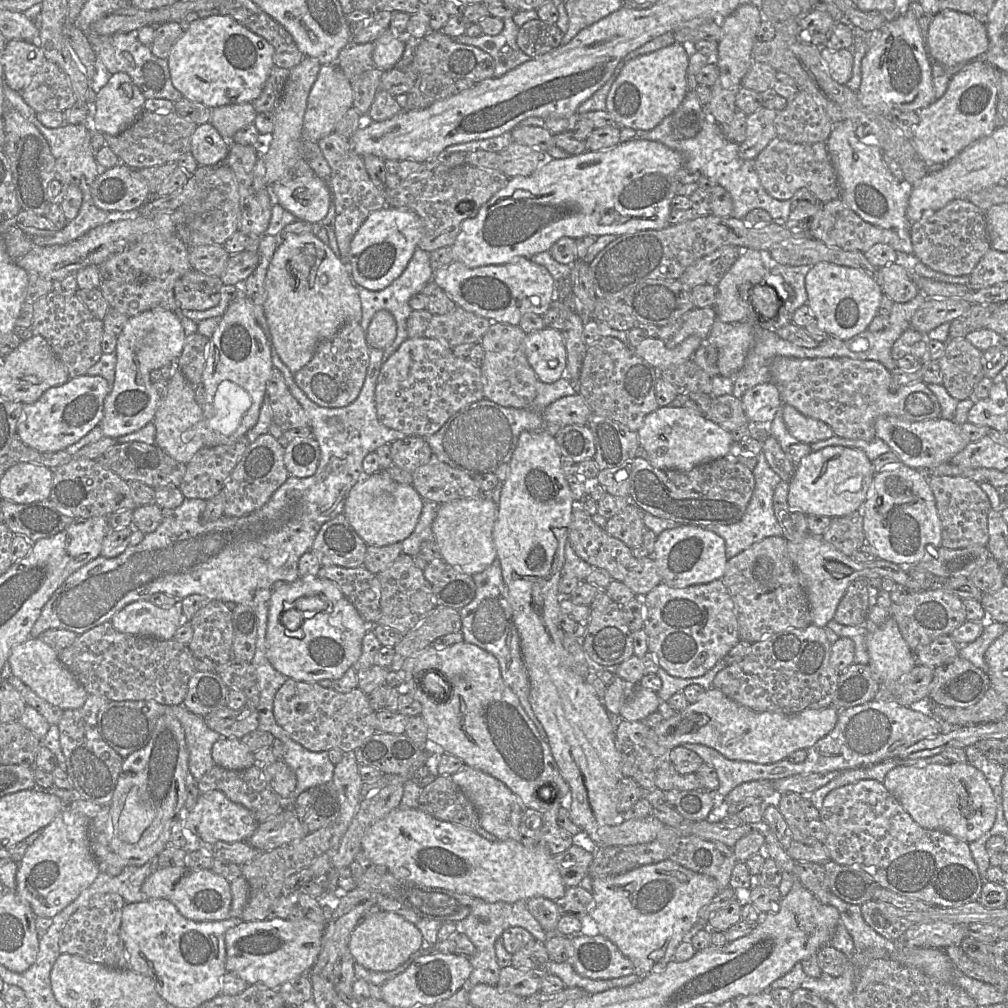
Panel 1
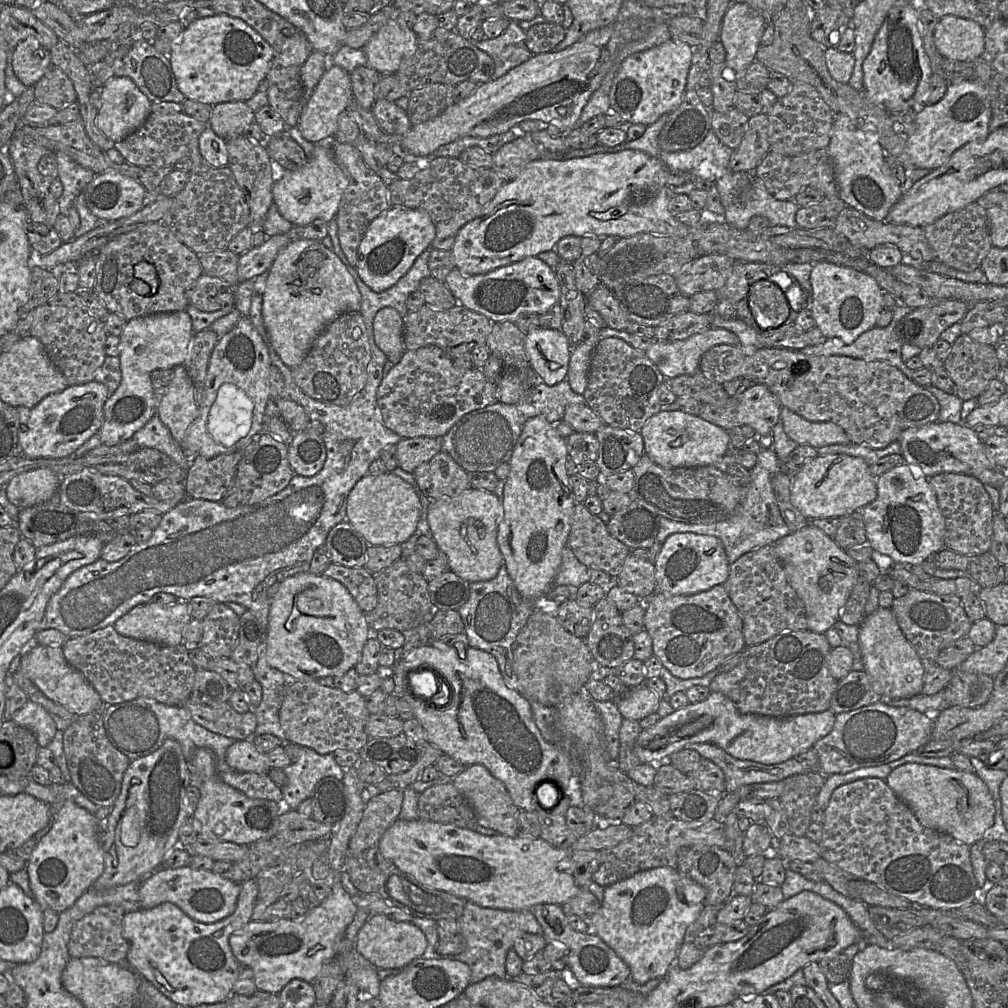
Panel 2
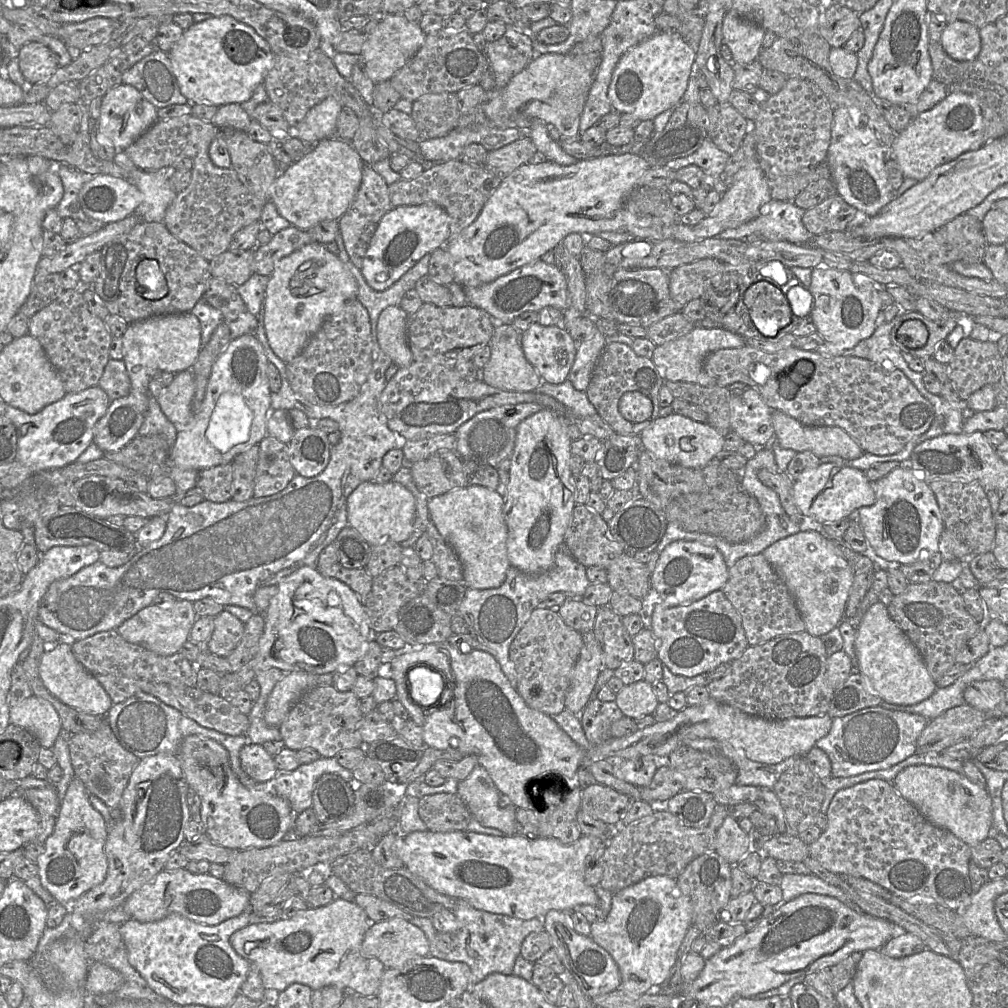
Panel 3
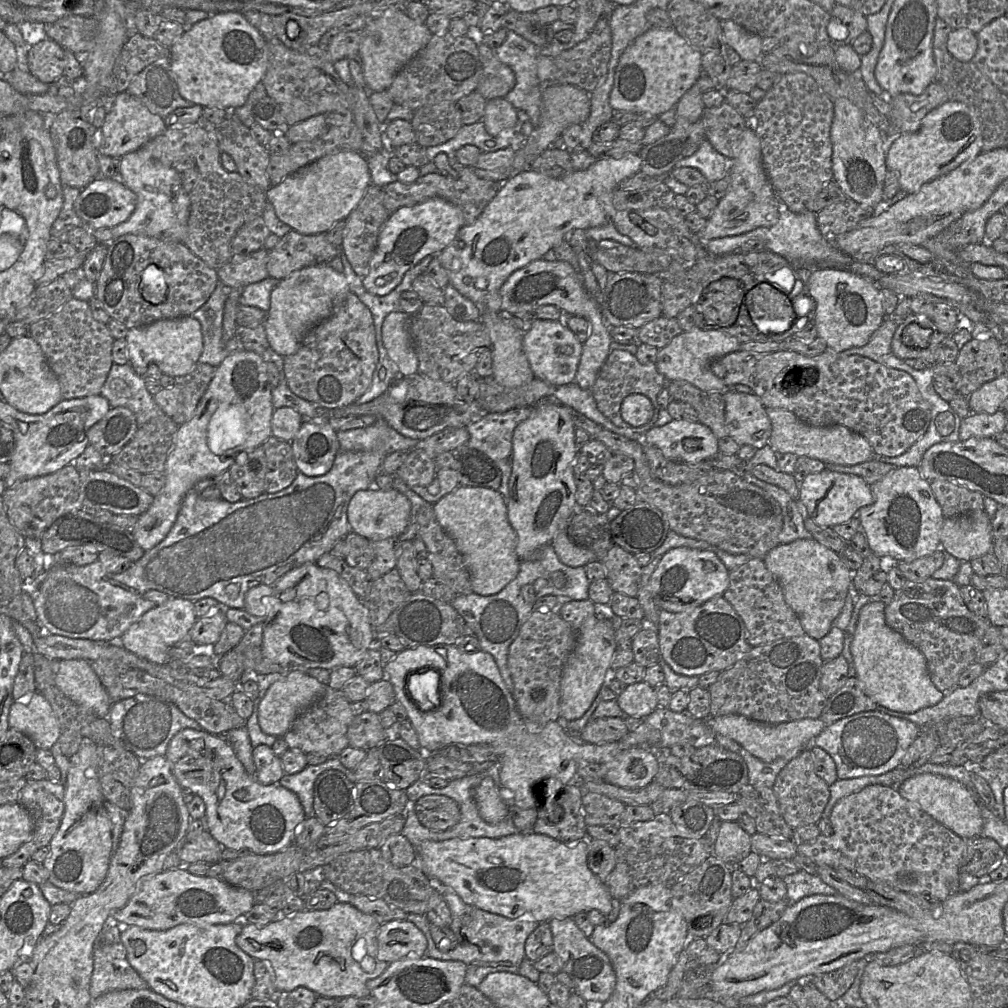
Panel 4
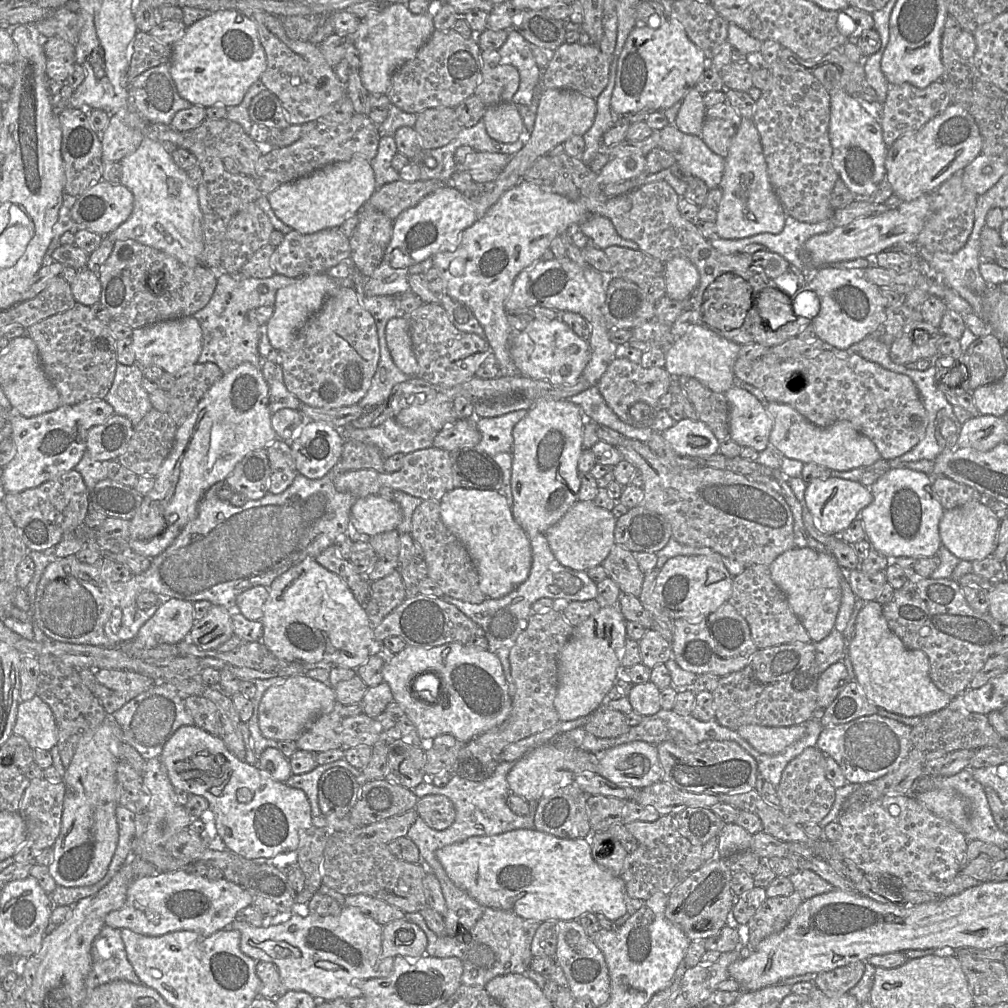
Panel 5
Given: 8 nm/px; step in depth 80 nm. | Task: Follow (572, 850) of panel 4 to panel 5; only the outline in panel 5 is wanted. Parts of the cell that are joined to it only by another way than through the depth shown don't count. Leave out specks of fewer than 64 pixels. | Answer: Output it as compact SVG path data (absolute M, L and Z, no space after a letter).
M591 828L588 835L578 839L563 839L551 834L537 831L535 829L518 829L509 831L495 836L473 836L462 842L447 845L436 851L436 857L443 866L448 877L462 890L468 893L473 899L480 904L492 907L495 909L505 910L516 914L517 916L544 921L563 921L563 920L578 920L581 916L587 913L602 913L606 918L614 922L618 918L624 916L629 911L629 899L625 891L625 885L620 876L614 876L609 870L598 865L592 857L592 840L597 831Z

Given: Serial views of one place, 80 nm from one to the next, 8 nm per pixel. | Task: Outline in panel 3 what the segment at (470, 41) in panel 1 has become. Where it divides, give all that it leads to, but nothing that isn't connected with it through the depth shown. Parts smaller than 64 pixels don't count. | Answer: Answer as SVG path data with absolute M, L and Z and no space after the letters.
M507 27L500 39L487 43L485 55L494 77L495 89L502 90L513 76L533 60L533 41L530 35Z

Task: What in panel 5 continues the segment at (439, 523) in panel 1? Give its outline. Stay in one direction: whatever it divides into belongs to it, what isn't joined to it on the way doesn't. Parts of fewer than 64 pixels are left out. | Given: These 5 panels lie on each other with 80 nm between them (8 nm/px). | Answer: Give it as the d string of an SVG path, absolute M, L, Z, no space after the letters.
M454 488L440 500L440 516L444 525L468 551L478 573L479 587L488 599L508 595L528 578L532 565L530 539L514 519L505 496L499 491Z

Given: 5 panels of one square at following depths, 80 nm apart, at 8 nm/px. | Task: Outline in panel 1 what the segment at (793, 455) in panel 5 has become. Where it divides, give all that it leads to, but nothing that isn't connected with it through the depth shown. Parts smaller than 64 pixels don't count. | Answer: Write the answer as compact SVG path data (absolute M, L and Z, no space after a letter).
M788 404L784 405L783 419L789 433L798 439L800 443L810 445L827 440L835 435L826 423L805 416Z

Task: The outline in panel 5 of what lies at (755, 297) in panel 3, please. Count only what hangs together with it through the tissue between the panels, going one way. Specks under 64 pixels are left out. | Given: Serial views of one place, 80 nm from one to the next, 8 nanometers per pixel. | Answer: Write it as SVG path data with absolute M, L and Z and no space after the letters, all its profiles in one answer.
M778 288L762 289L756 297L756 307L772 330L797 319L791 298Z

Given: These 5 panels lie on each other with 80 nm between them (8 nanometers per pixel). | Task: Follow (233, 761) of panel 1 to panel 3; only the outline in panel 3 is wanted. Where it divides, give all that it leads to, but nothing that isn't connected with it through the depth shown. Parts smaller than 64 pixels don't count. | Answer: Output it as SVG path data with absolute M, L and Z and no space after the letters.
M246 744L239 757L244 772L257 782L271 781L278 774L273 756L261 744Z

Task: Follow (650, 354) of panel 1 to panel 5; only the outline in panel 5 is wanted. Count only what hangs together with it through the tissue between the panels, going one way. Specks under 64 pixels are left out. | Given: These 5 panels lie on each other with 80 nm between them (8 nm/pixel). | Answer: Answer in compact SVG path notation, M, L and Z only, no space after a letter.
M693 325L665 350L664 368L674 379L683 375L694 377L712 391L725 393L734 385L734 364L740 346L700 325Z

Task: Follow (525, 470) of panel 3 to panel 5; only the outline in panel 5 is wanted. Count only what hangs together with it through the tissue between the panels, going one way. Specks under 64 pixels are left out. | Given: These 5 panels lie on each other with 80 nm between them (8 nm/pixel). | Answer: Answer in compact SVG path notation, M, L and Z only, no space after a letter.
M568 399L539 400L513 428L512 514L522 529L545 533L578 501L578 460L584 449L586 418Z

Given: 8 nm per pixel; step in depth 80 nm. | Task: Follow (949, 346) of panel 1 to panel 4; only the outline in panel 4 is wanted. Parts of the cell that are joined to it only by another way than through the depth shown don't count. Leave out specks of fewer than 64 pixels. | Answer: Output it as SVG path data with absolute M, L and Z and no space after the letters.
M995 337L987 340L973 338L959 349L955 360L960 372L960 380L956 384L959 393L968 397L983 384L1006 373L999 346Z

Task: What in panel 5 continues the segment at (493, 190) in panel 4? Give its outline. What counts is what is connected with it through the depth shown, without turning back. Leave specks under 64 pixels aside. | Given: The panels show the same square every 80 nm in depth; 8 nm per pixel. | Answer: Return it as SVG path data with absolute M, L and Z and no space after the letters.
M439 180L398 181L378 188L368 204L394 221L403 211L416 206L424 197L446 186Z

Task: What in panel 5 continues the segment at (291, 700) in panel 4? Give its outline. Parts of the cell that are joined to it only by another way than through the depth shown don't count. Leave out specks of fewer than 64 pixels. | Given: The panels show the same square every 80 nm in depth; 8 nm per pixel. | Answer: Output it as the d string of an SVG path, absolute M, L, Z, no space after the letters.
M294 675L278 685L269 687L258 707L258 724L265 738L279 741L296 741L318 716L330 712L336 695L329 684L313 680L306 675Z

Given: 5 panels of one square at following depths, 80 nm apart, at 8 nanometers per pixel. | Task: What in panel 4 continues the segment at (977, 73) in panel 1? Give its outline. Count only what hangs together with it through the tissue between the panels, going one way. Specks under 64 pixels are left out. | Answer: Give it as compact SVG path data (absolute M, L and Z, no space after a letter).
M948 100L931 110L916 132L900 134L890 143L886 167L896 172L900 189L910 194L982 152L981 146L981 122L975 110L962 102Z

